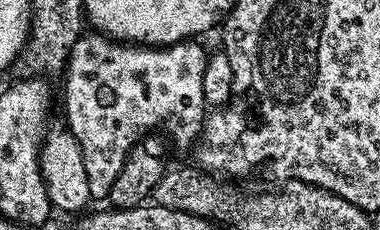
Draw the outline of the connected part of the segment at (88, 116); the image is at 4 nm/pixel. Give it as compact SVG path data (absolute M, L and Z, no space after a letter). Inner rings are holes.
M83 34L78 37L64 69L66 81L62 84L62 104L66 107L69 131L74 133L84 154L93 197L107 197L133 145L147 130L157 129L157 124L170 120L170 132L178 144L193 145L199 139L208 115L204 98L204 66L208 52L198 43L197 39L191 38L169 46L139 46L111 40L101 34Z

